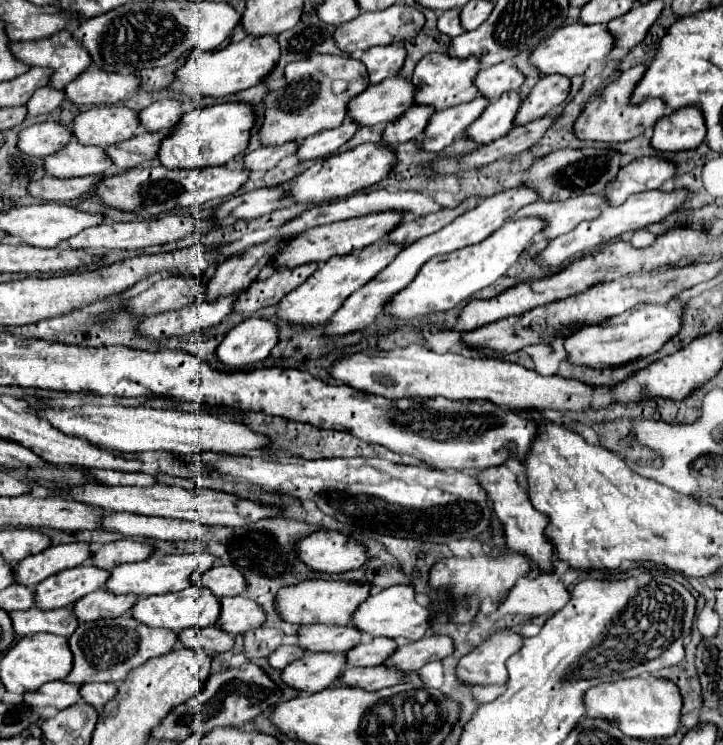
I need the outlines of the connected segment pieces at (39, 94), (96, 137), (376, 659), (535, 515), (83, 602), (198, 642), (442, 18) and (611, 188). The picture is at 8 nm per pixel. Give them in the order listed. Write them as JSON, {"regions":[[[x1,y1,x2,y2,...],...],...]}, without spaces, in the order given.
{"regions":[[[49,86,39,88,39,90,29,98,29,102,25,104,27,116,49,114,49,112,53,112,53,110,63,102,63,98,65,98,65,94,59,92,59,90,53,90,53,88,49,88]],[[93,106,73,118,71,132,79,144,107,148,135,136,137,126,137,112,127,106]],[[389,638,365,640,351,648,349,652,345,652,347,666,381,666,385,658,395,652,395,648,397,648,395,640]],[[495,466,489,470,483,470,479,476,481,486,487,490,489,500,493,502,493,510,495,516,499,518,499,522,505,528,505,538,507,538,507,546,513,550,519,550,523,554,527,554,541,570,549,572,553,566,553,546,551,542,545,538,545,528,547,528,547,516,541,514,539,510,535,510,527,498,527,494,519,488,515,474,507,468,507,466]],[[97,590,97,592,91,592,91,594,83,596,81,600,77,600,77,604,73,604,71,612,73,612,75,620,83,624,83,622,93,622,97,618,117,618,121,614,127,614,135,602,137,602,137,596,133,596,133,594,115,596,111,592]],[[215,626,187,628,187,630,179,632,177,638,179,638,181,646,191,648,195,652,205,652,205,654,209,654,209,652,221,654,221,652,227,652,233,648,233,638]],[[457,10,437,12,437,28,439,28,439,32,443,32,443,34,447,34,451,38,465,32,461,28,461,24,459,24,459,12]],[[637,158,627,166,619,168,617,176,605,188,605,198,611,206,623,204,631,194,657,190,673,174,675,166,663,158]]]}

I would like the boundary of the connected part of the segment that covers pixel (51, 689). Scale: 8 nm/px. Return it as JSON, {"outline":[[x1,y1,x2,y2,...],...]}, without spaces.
{"outline":[[55,680,55,682,43,684,41,688,37,688,37,692,25,692,21,702,29,708,55,706,55,708,61,710,61,708,67,708,67,706,75,704,77,700,81,700,79,690,81,690,81,686]]}

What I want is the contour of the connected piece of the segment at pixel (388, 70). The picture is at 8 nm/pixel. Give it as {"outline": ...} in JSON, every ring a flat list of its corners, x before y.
{"outline":[[397,44,375,46,363,54,361,62,365,64,365,68,369,72,369,82,379,84,381,80,395,76,399,72,399,68,405,62,405,48,397,46]]}

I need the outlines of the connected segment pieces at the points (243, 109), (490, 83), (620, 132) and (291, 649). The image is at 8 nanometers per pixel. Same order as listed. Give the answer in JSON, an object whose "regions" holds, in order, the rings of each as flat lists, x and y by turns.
{"regions":[[[221,102,221,104,187,112,181,116,173,132,161,142,157,156,165,168,193,170,193,168,207,168,207,166,223,166,225,162,245,152,253,122,255,122,255,114,251,106,239,102]],[[501,62,491,68,481,68,475,76,475,86,487,100,497,100,503,92,517,90,523,84,523,74,509,62]],[[639,64,627,72,621,74,621,78,617,78,615,82,611,82,593,102,589,102,585,106,585,110,579,114,575,126,573,126,573,134,579,140,595,140,595,142,627,142,639,134,643,134,647,128,651,128,661,116,665,116,665,104,657,98,657,100,645,100,641,106,633,106,629,102,633,86,641,80,645,72,645,66]],[[293,644,293,646,279,646,275,652,269,654,267,662,269,662,271,668,283,670,289,662,293,662,293,660,297,660,297,658,301,658,301,656,305,656,305,652,301,652,301,648,295,646,295,644]]]}

